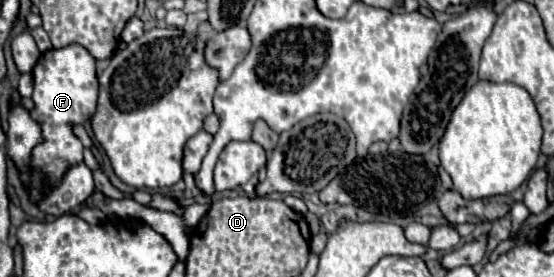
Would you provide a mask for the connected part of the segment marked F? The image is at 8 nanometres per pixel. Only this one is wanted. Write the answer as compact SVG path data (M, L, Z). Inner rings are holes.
M80 44L52 48L40 56L32 70L32 76L34 76L32 100L36 106L30 114L42 126L44 136L44 142L32 152L32 164L48 172L50 178L58 182L70 164L82 162L82 144L72 134L72 124L84 124L94 114L98 100L96 60Z

